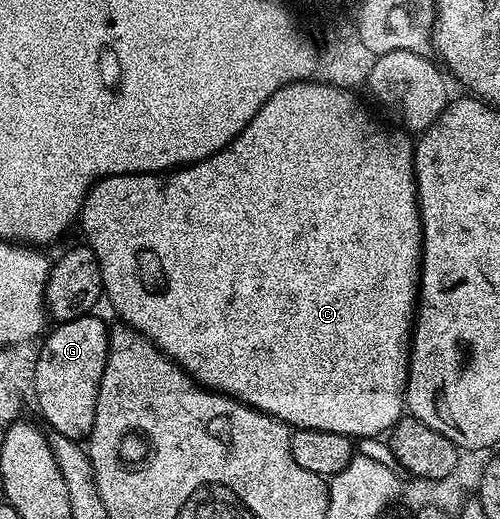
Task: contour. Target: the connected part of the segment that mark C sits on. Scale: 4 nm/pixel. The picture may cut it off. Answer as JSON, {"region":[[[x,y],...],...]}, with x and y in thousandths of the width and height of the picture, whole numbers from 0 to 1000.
{"region":[[[642,152],[584,156],[550,175],[472,268],[434,295],[328,333],[204,341],[170,376],[158,435],[198,507],[208,570],[214,580],[218,572],[228,599],[242,609],[236,613],[304,657],[396,742],[468,765],[586,827],[670,830],[688,842],[720,846],[782,829],[812,786],[810,740],[818,728],[818,674],[842,538],[842,422],[820,258],[800,247],[768,249],[758,235],[744,233],[704,183],[696,170]]]}

